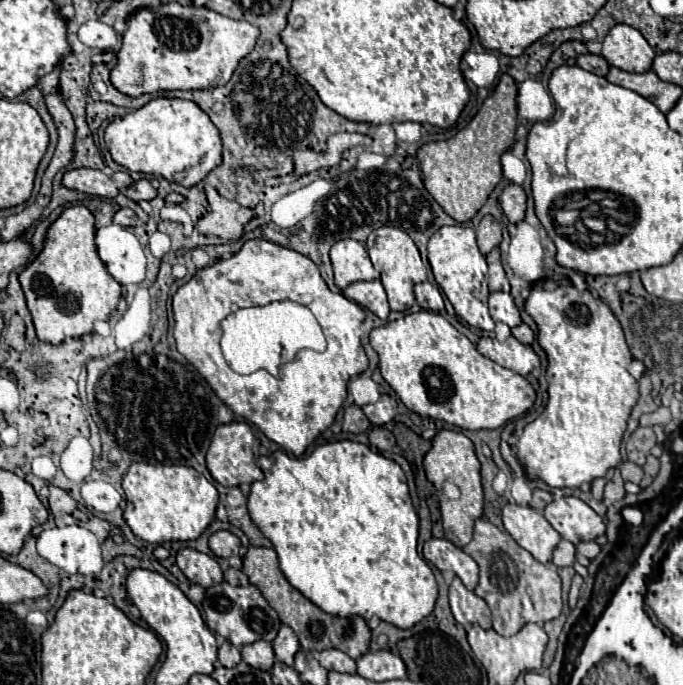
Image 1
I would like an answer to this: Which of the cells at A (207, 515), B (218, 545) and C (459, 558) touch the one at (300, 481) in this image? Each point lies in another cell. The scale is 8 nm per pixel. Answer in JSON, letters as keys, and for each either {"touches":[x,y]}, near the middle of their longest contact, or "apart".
{"A":"apart","B":"apart","C":{"touches":[425,560]}}

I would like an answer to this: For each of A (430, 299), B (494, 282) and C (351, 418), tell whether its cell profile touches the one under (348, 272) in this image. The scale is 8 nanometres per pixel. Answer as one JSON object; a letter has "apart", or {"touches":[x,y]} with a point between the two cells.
{"A":"apart","B":"apart","C":"apart"}

